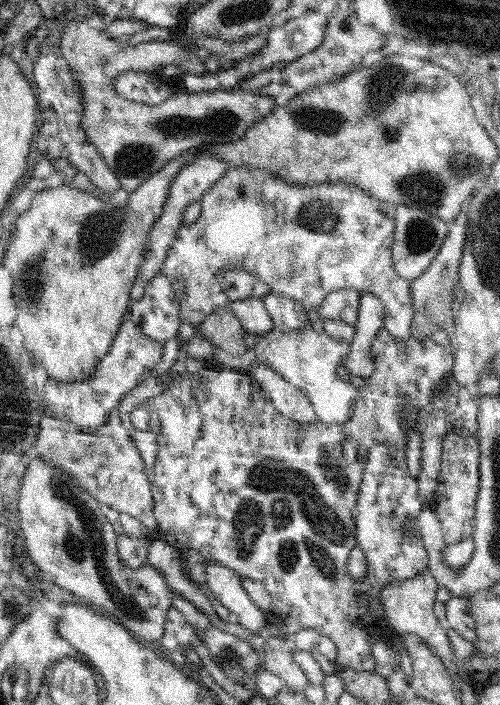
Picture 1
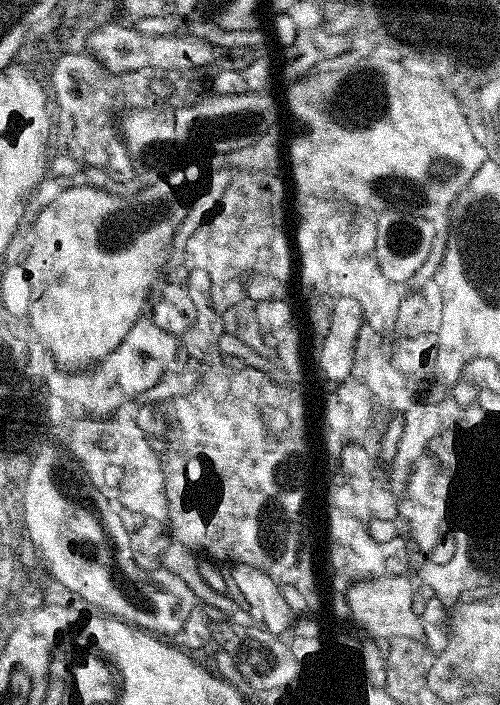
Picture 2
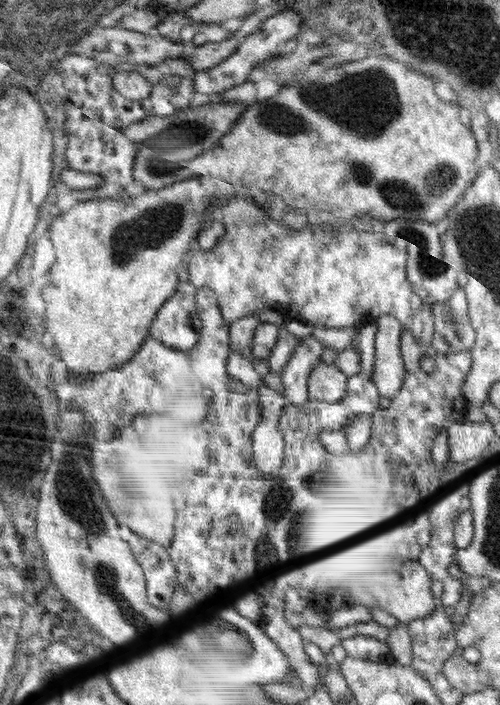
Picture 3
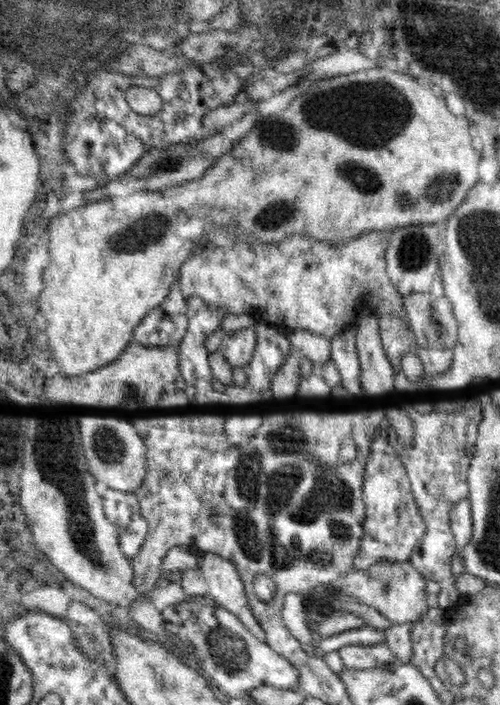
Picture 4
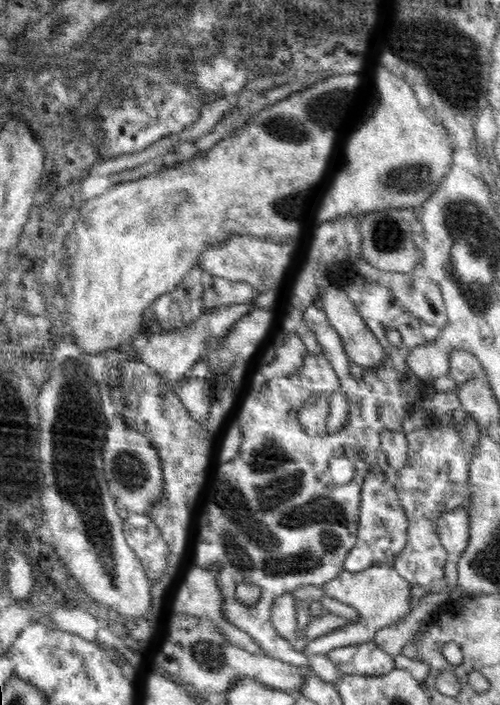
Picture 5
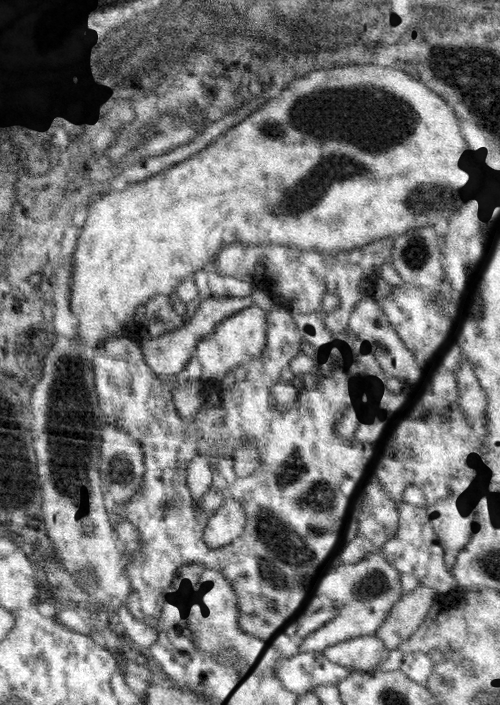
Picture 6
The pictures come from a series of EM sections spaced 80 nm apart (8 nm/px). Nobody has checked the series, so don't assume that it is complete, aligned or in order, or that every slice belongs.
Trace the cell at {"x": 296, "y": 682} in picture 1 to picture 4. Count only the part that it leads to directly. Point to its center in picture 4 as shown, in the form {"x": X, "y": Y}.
{"x": 288, "y": 507}

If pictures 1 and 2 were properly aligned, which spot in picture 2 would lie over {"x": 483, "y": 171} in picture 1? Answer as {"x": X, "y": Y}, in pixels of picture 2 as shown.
{"x": 473, "y": 172}

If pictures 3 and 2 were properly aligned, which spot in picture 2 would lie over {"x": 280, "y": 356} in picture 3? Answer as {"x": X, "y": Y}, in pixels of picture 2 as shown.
{"x": 286, "y": 333}

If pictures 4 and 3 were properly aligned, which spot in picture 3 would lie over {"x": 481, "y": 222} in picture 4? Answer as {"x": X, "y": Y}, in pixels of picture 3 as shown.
{"x": 475, "y": 220}

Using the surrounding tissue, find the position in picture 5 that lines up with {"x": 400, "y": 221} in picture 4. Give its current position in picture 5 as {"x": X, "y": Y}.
{"x": 376, "y": 202}

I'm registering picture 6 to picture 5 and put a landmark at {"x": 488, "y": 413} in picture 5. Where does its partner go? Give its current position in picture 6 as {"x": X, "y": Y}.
{"x": 481, "y": 406}

